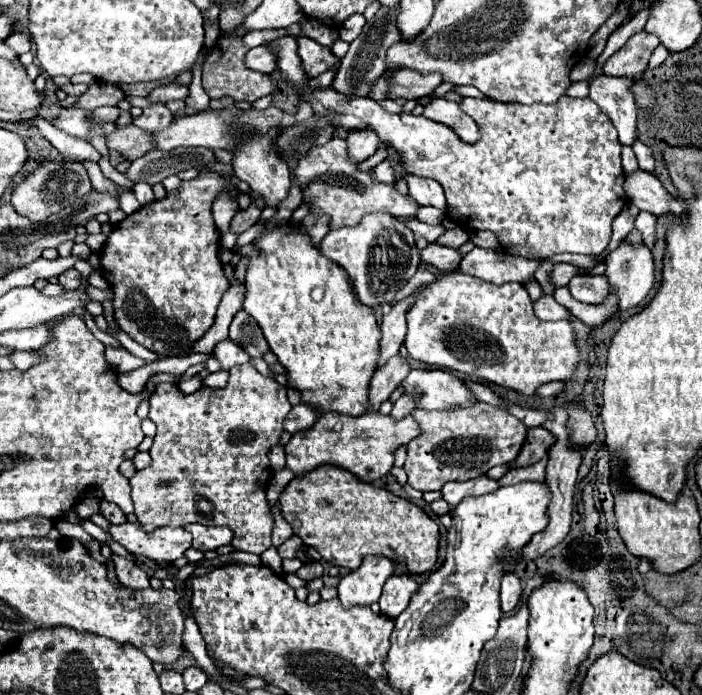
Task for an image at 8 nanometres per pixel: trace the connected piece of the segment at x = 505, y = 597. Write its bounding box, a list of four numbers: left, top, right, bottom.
[501,574,521,612]

